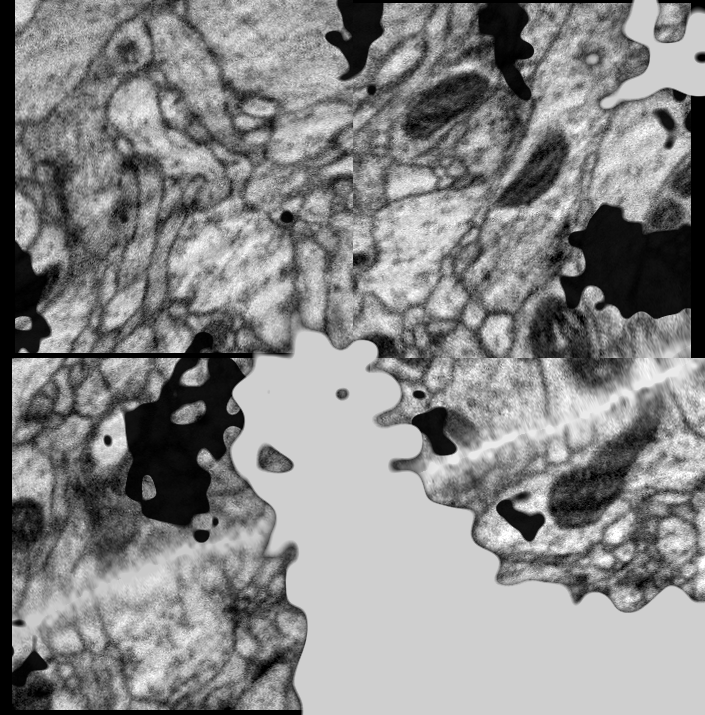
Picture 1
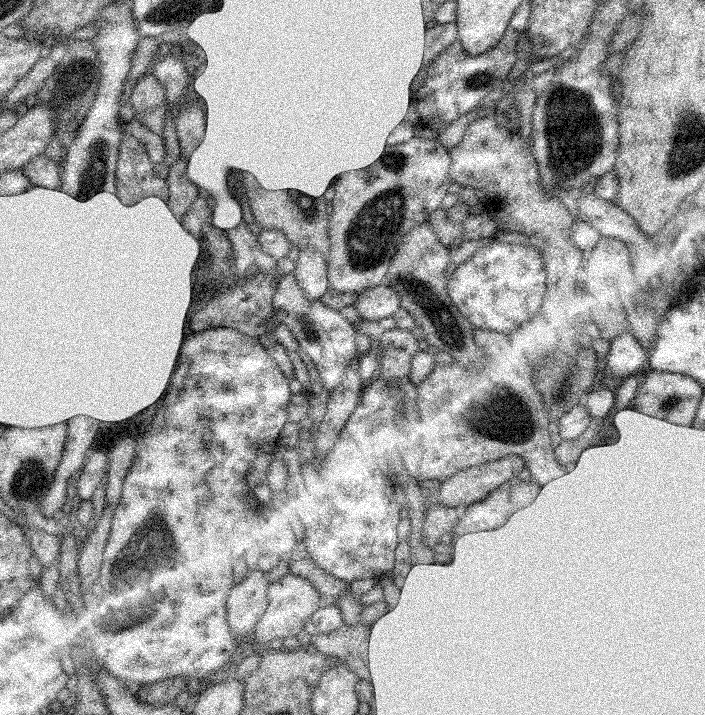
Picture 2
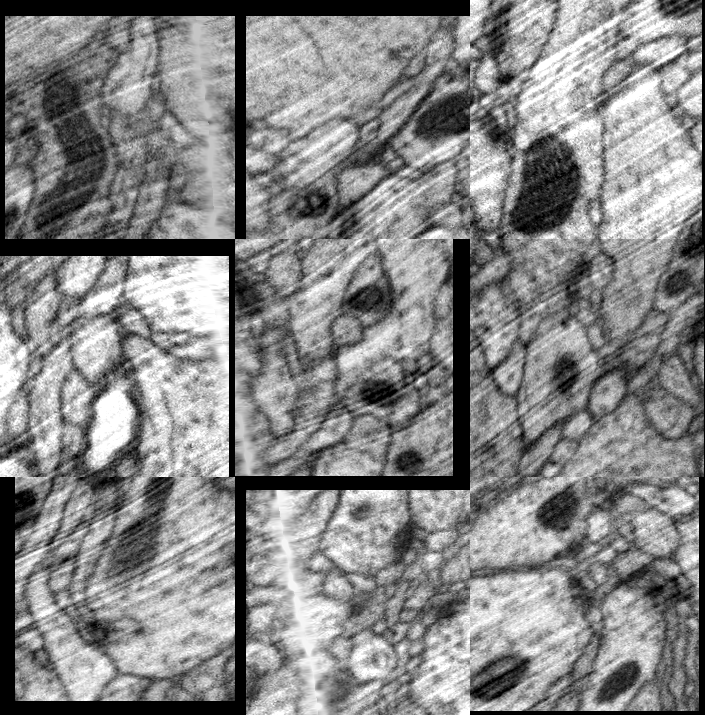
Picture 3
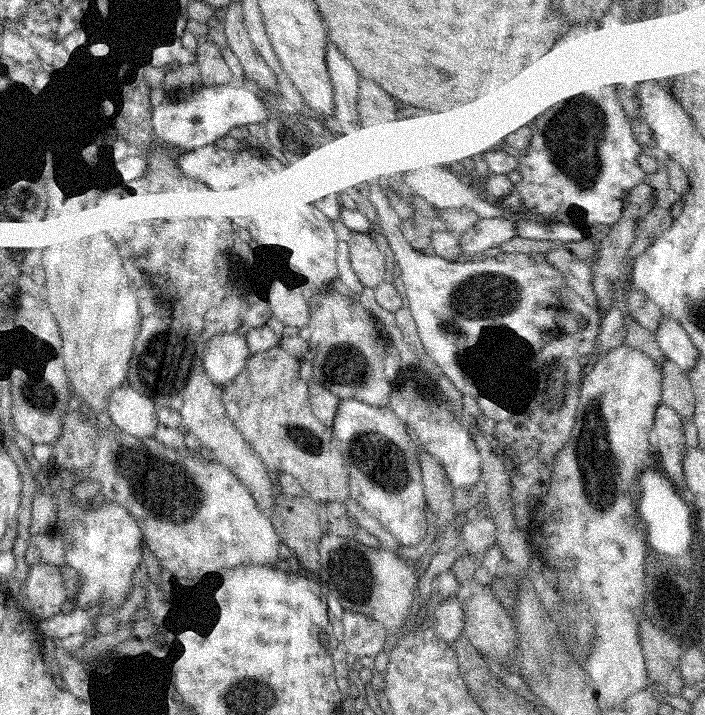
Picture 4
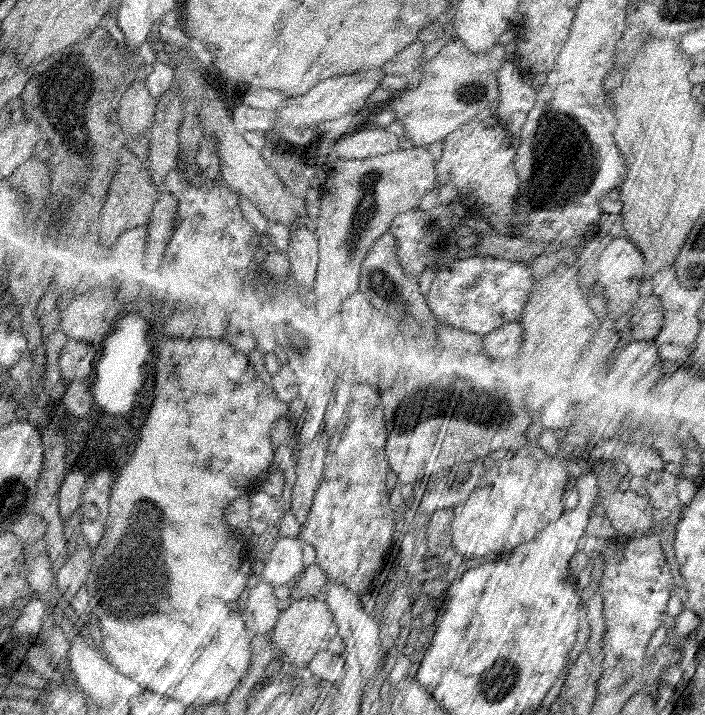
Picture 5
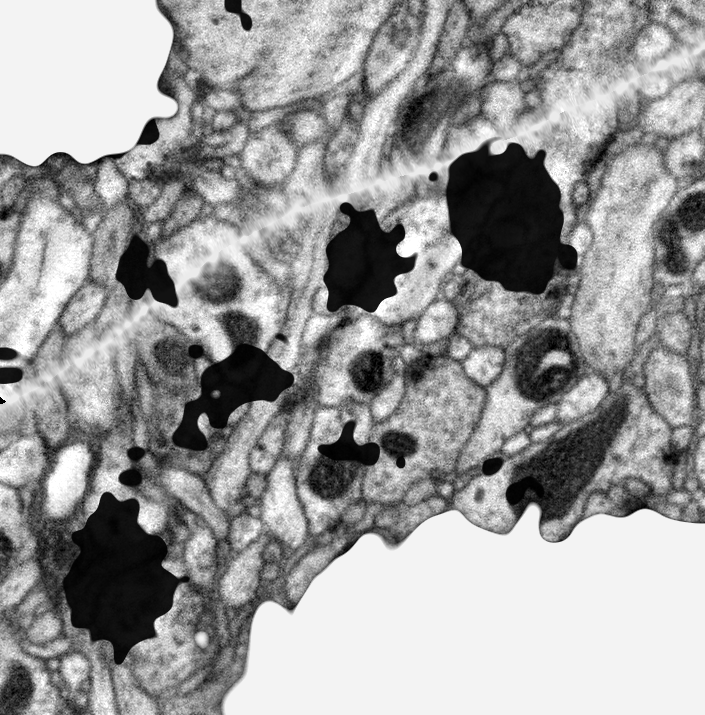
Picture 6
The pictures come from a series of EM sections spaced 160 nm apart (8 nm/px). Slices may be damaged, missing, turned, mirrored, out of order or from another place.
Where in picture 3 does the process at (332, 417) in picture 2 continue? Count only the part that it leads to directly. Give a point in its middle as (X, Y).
(306, 528)

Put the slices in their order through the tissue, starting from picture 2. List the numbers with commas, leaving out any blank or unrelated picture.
2, 5, 3, 1, 6, 4

